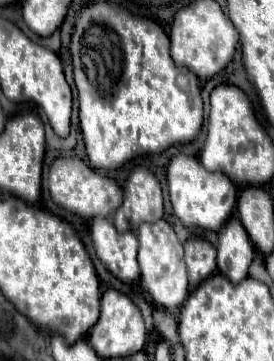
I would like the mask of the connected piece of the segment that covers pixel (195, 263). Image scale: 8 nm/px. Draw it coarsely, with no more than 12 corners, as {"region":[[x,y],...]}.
{"region":[[202,237],[184,243],[190,287],[216,271],[214,245]]}

